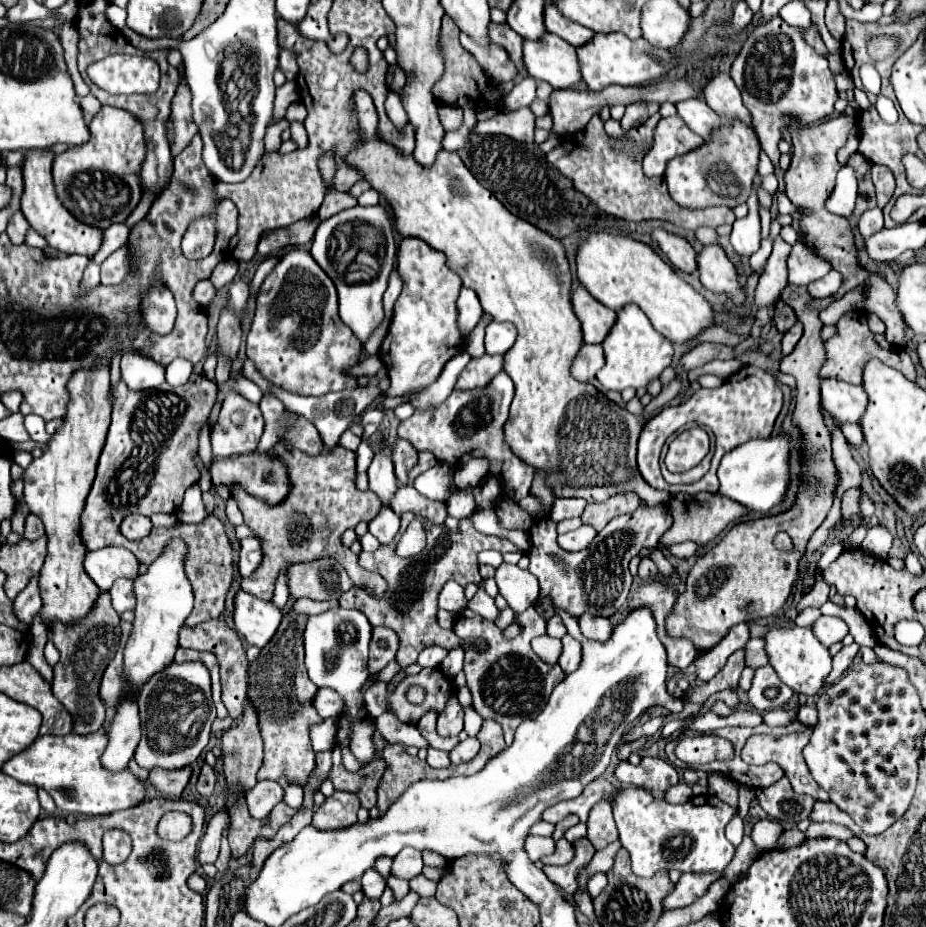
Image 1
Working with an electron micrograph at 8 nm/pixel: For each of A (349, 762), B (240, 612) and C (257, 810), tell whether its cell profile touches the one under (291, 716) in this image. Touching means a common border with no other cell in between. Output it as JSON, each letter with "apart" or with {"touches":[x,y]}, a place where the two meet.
{"A":"apart","B":{"touches":[274,631]},"C":{"touches":[266,779]}}

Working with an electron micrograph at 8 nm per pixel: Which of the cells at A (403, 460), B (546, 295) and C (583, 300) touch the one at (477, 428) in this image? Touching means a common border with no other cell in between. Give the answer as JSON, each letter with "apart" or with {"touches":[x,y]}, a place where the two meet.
{"A":{"touches":[408,442]},"B":{"touches":[506,421]},"C":"apart"}

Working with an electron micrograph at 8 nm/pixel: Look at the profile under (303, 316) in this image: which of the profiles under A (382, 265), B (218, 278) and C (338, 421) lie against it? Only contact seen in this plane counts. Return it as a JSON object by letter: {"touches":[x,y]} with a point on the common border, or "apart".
{"A":{"touches":[337,298]},"B":"apart","C":{"touches":[289,390]}}

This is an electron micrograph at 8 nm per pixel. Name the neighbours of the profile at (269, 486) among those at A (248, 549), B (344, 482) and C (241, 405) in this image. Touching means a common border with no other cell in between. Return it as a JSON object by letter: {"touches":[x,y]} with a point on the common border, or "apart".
{"A":"apart","B":{"touches":[264,499]},"C":{"touches":[234,455]}}

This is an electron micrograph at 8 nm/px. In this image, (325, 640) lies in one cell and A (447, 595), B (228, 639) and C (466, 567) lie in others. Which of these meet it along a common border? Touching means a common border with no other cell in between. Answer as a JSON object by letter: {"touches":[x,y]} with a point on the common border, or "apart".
{"A":"apart","B":"apart","C":{"touches":[356,610]}}

